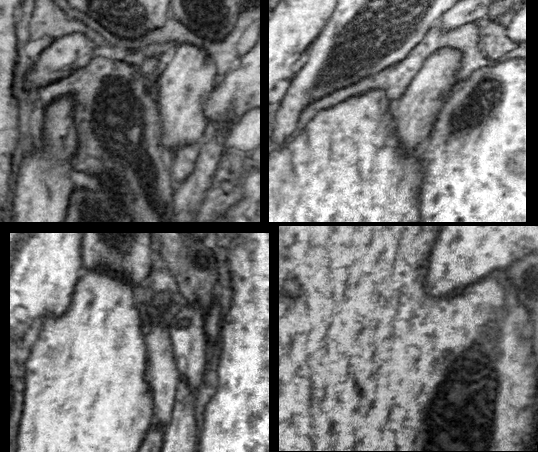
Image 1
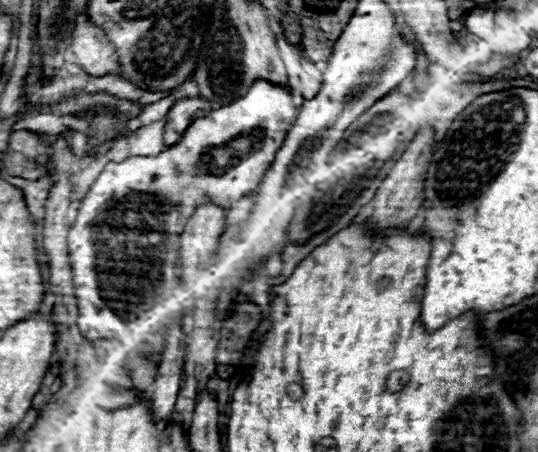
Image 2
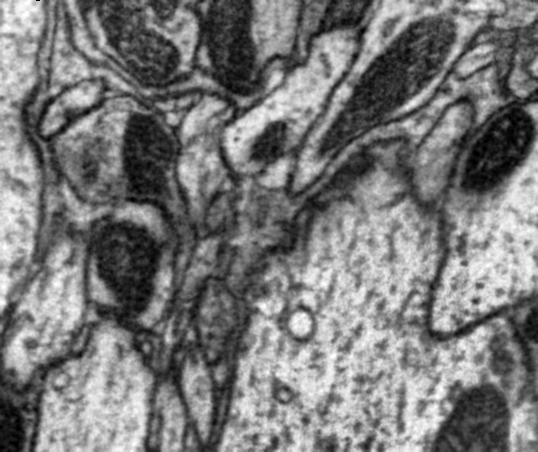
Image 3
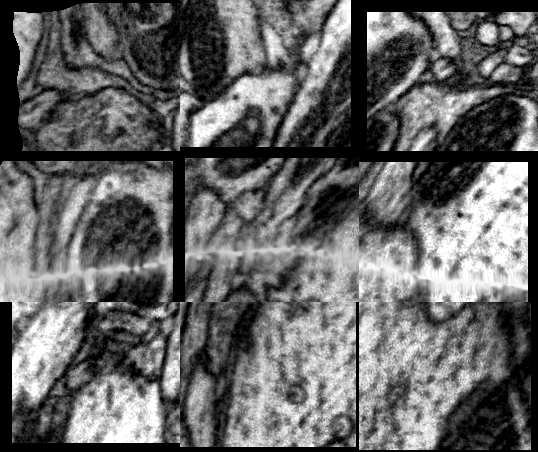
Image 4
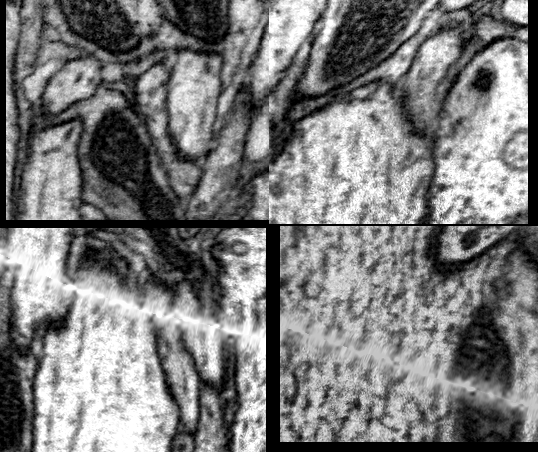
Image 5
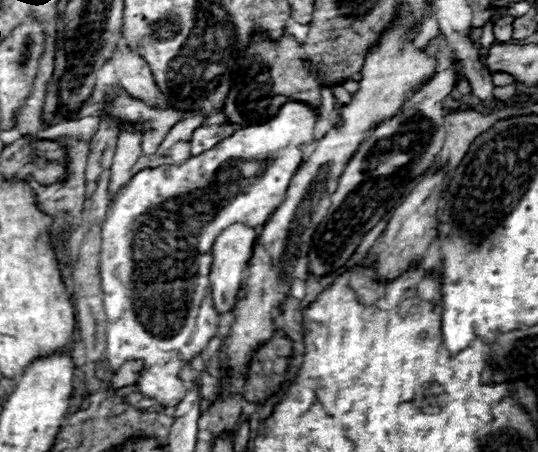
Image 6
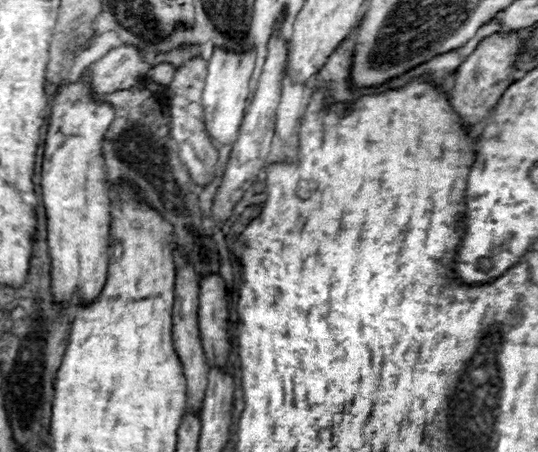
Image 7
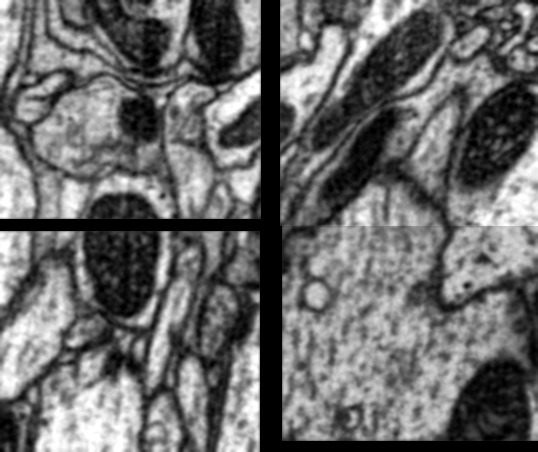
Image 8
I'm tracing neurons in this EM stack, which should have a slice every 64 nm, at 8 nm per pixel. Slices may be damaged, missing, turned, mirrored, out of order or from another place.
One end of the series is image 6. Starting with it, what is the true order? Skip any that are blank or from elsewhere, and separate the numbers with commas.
6, 2, 4, 8, 3, 1, 5, 7

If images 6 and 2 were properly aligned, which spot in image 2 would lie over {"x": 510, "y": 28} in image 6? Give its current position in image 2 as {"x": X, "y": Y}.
{"x": 486, "y": 20}

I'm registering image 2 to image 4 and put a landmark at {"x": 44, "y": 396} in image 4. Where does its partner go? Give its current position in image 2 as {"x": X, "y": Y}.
{"x": 26, "y": 404}

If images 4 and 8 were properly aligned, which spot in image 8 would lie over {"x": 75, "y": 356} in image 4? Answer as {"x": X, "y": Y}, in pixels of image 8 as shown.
{"x": 48, "y": 366}

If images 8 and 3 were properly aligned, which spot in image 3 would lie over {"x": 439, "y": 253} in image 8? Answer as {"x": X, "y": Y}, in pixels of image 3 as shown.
{"x": 424, "y": 287}

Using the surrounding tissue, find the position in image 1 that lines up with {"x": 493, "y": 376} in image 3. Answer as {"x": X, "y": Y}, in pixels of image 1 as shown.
{"x": 483, "y": 343}

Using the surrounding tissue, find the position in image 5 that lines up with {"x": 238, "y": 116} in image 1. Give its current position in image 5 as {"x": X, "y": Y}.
{"x": 243, "y": 135}

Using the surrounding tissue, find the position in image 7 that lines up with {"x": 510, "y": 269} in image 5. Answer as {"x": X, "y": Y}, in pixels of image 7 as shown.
{"x": 525, "y": 298}

